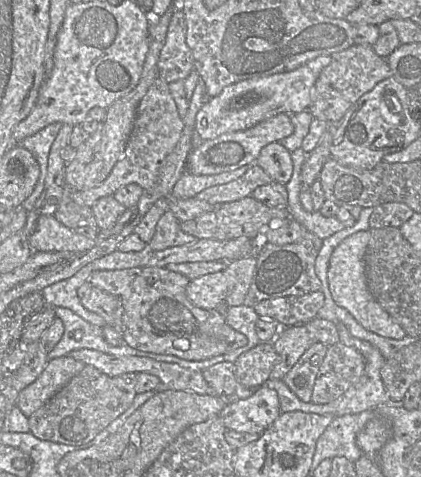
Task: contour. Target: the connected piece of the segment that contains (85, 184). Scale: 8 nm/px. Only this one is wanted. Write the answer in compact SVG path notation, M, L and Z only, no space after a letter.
M171 8L160 17L152 17L148 28L148 51L142 74L136 87L117 99L107 108L106 119L100 129L90 134L88 139L77 149L75 158L66 164L65 183L74 191L85 191L101 184L110 174L114 165L124 154L126 144L133 129L137 107L150 86L159 77L157 62L164 46L169 22L173 15Z

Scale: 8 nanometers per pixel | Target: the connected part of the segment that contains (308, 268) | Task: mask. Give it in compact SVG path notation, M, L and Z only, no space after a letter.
M305 228L295 243L275 245L260 242L256 252L256 267L243 304L253 307L266 299L321 291L321 282L315 273L314 264L322 243L322 239Z

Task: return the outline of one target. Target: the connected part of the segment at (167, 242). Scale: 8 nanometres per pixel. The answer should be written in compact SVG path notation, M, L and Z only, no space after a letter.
M167 210L159 219L155 234L147 244L147 249L161 251L195 241L194 236L181 229L180 223L176 216L170 210Z

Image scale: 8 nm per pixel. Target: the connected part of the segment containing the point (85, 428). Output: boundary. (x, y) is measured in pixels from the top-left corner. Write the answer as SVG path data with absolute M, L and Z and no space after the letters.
M86 365L48 402L28 417L30 432L41 440L66 445L90 442L112 421L124 413L136 396L137 374L134 372L109 376Z

